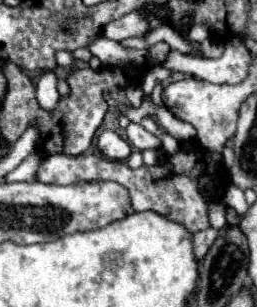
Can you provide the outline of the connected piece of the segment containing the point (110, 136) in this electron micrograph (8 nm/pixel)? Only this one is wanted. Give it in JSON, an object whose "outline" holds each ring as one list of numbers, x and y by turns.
{"outline":[[103,131,99,135,97,147,107,159,113,159,113,161,125,161,131,155,131,145,115,131]]}

